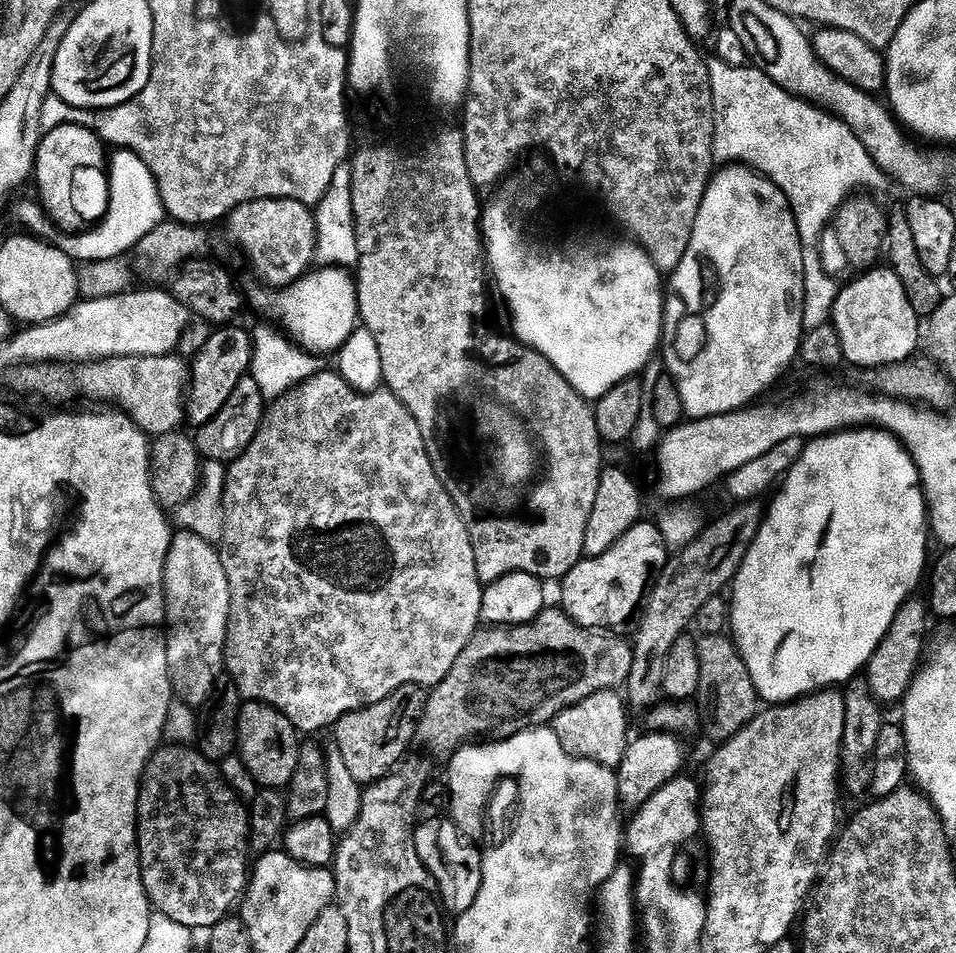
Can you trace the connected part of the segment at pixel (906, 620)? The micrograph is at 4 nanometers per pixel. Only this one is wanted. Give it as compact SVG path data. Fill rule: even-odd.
M913 598L901 606L886 638L868 659L866 679L870 690L876 695L876 699L880 701L881 705L899 705L903 701L925 659L926 648L924 652L924 646L928 632L928 614L925 606L918 601L919 599Z

